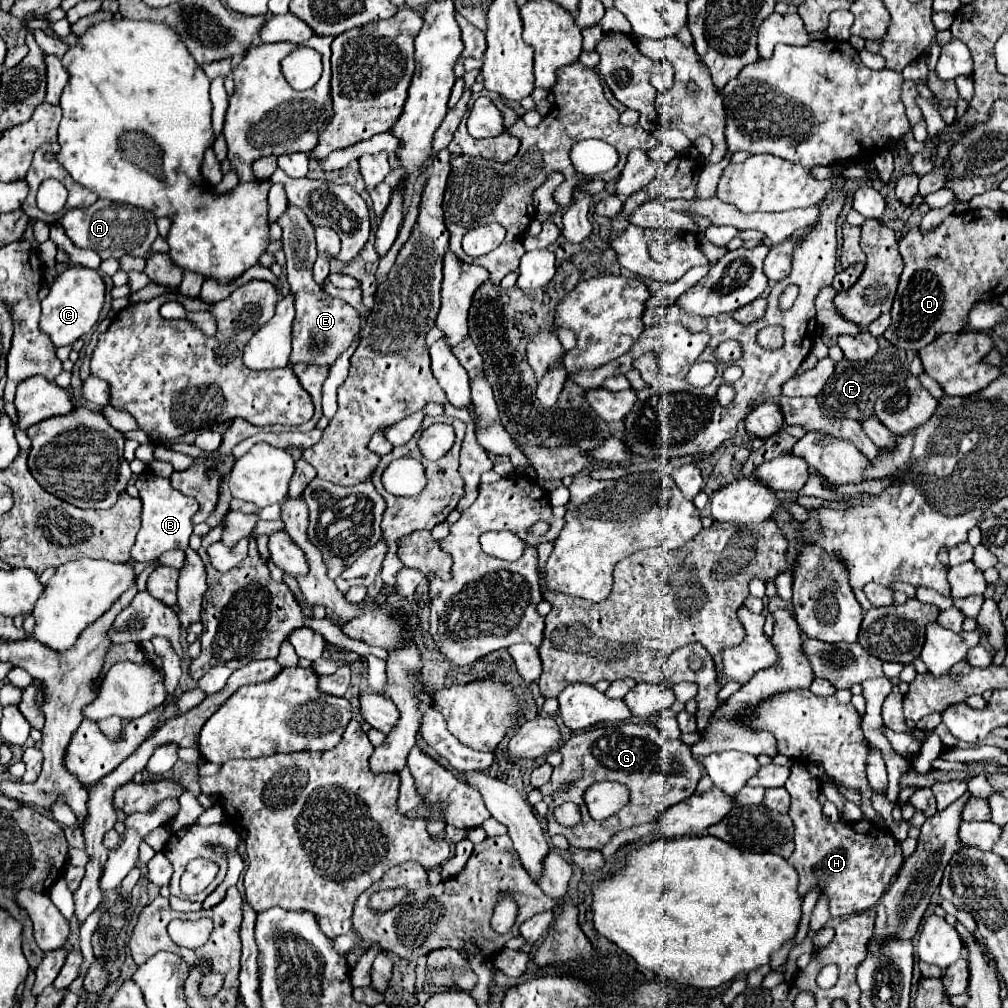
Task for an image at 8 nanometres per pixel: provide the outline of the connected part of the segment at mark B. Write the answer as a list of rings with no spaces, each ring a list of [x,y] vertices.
[[[149,471],[139,475],[135,485],[137,485],[139,497],[143,501],[143,513],[141,513],[141,529],[137,533],[137,541],[131,549],[131,559],[149,565],[165,551],[171,551],[171,549],[185,551],[189,547],[189,537],[193,533],[191,517],[199,511],[197,499],[175,491],[169,485],[169,479],[157,477]]]

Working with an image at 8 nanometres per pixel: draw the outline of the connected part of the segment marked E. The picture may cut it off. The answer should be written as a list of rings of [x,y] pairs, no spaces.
[[[287,205],[287,211],[279,217],[279,225],[283,227],[283,251],[287,257],[287,281],[291,285],[291,293],[295,297],[295,319],[293,319],[293,353],[289,363],[311,363],[329,367],[333,361],[353,343],[355,335],[361,329],[359,313],[339,298],[331,297],[323,291],[321,285],[313,281],[313,263],[317,259],[315,247],[315,229],[305,217],[301,209],[295,205]]]

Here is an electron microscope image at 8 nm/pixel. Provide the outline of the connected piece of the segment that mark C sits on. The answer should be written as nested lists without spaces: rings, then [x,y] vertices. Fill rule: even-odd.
[[[85,267],[67,269],[55,279],[55,283],[49,289],[49,295],[41,301],[43,307],[43,315],[39,321],[41,331],[49,335],[55,347],[73,345],[77,339],[93,331],[103,307],[103,297],[105,297],[105,283],[97,271]]]

